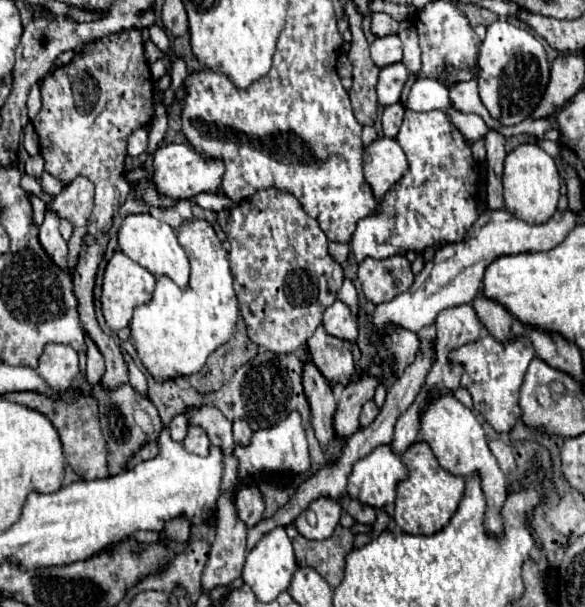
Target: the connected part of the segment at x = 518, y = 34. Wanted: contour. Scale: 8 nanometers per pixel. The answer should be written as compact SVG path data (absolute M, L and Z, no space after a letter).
M506 19L494 21L478 51L478 91L484 107L502 125L518 125L534 113L550 81L550 65L542 43L526 29L508 23Z

